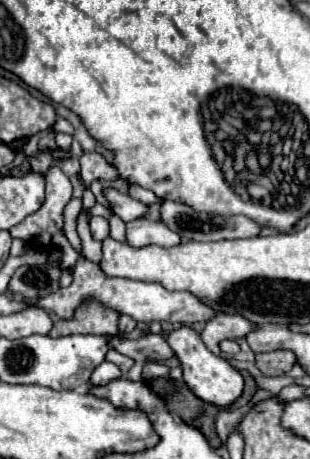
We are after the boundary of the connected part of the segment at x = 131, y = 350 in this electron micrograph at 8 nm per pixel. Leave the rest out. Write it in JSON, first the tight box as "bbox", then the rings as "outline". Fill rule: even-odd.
{"bbox":[111,334,175,381],"outline":[[[145,334],[141,336],[139,340],[123,340],[123,338],[113,338],[111,340],[111,346],[133,358],[135,360],[135,367],[128,371],[126,378],[130,381],[141,381],[139,374],[139,368],[143,366],[145,360],[151,360],[151,362],[165,362],[169,358],[175,356],[175,352],[171,350],[171,346],[167,344],[167,340],[161,336],[161,334]]]}

